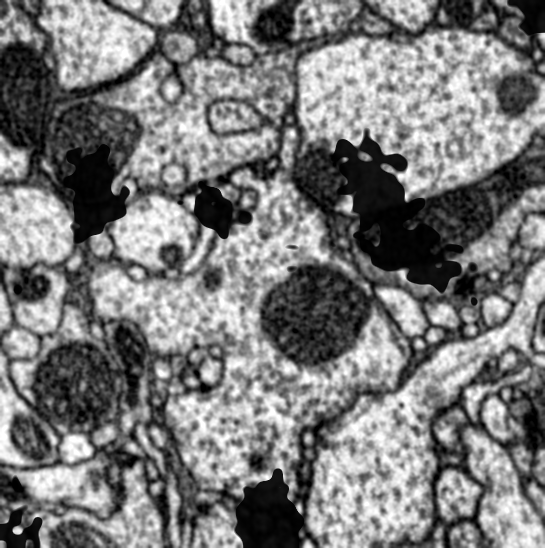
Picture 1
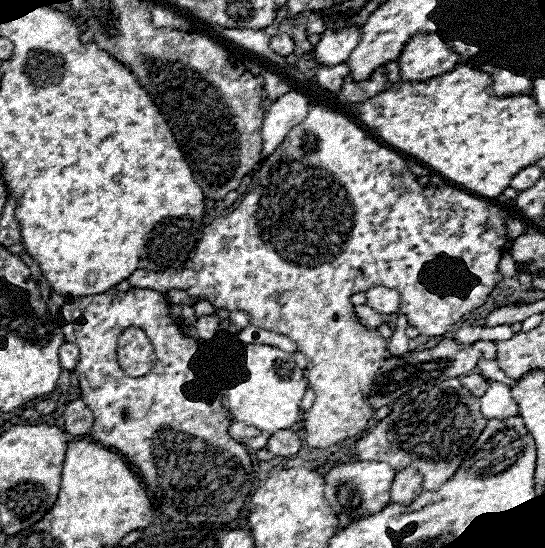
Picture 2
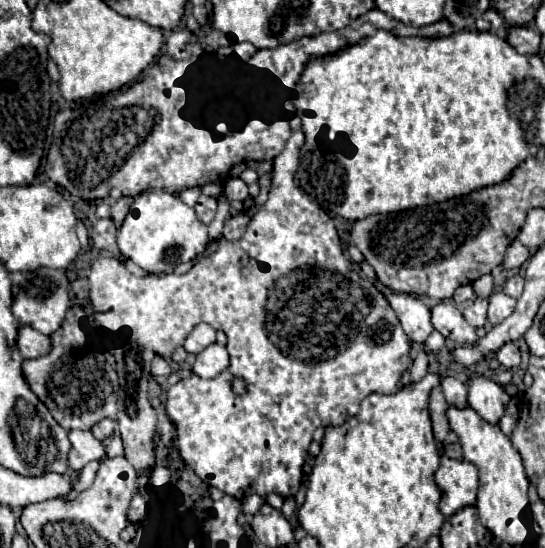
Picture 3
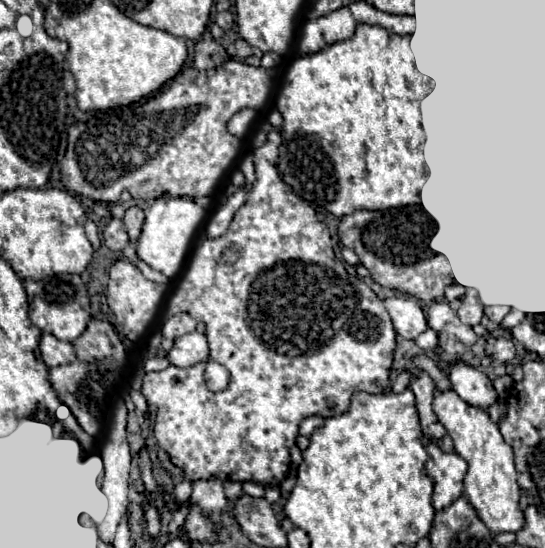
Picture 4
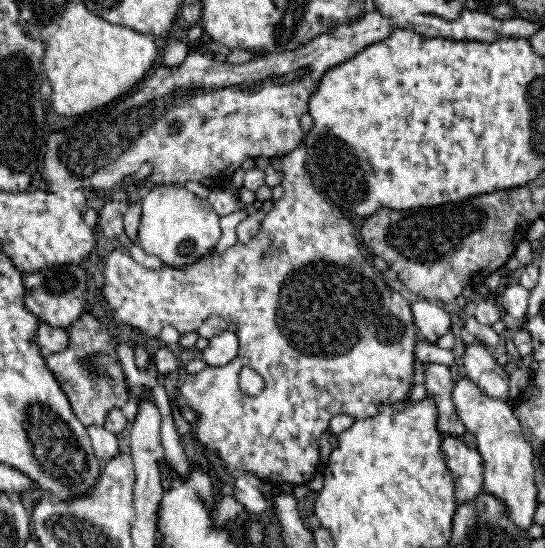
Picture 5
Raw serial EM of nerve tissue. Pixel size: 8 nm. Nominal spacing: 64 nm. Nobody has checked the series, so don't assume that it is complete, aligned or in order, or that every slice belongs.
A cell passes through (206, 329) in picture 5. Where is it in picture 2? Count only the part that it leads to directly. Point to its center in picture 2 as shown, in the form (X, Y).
(369, 316)

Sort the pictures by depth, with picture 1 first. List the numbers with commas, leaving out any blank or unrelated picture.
1, 2, 3, 4, 5

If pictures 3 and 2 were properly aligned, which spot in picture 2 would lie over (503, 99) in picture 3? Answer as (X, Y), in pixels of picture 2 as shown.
(50, 85)

